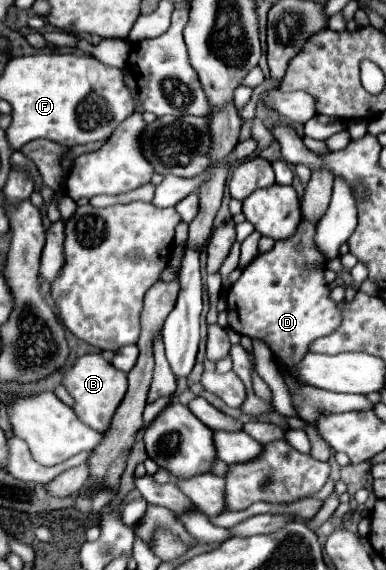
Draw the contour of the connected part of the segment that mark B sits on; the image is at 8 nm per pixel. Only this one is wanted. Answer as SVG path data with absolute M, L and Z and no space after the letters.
M94 352L94 354L86 354L82 358L76 360L76 364L66 372L64 376L64 386L66 390L74 396L76 404L74 410L80 416L80 420L84 424L88 424L90 428L104 432L114 416L114 410L118 408L120 400L124 398L126 392L126 374L116 370L104 356L102 352Z

